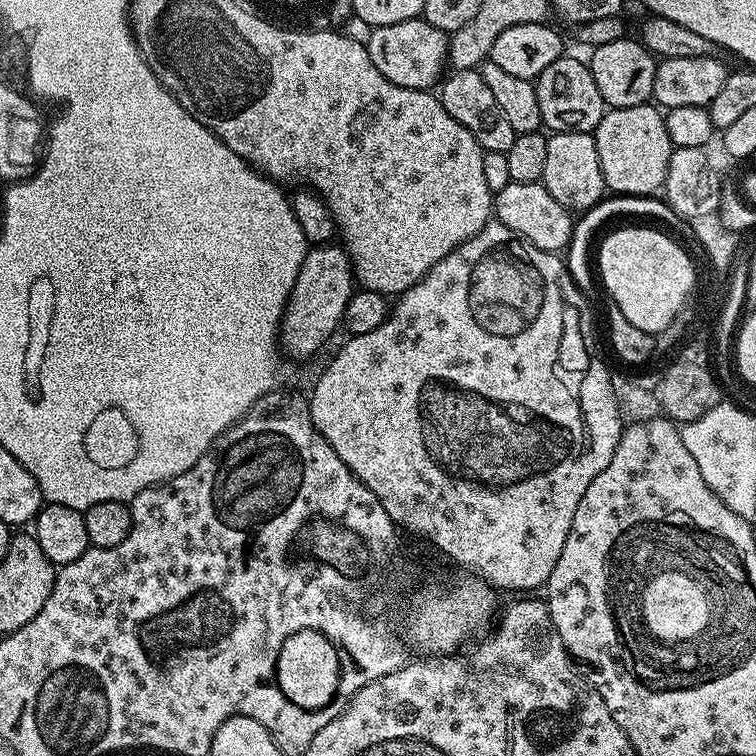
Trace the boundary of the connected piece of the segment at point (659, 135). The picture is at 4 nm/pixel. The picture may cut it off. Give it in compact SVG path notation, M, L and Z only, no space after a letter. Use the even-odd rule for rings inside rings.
M655 103L608 108L594 135L604 182L613 193L651 197L663 189L673 147L670 134L666 134L664 112Z

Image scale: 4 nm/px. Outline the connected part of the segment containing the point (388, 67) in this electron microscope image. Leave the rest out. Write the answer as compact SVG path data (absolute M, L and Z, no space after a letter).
M423 18L382 24L373 27L370 42L367 46L370 62L382 70L390 82L407 88L423 88L432 90L441 83L448 64L449 33L430 26Z

